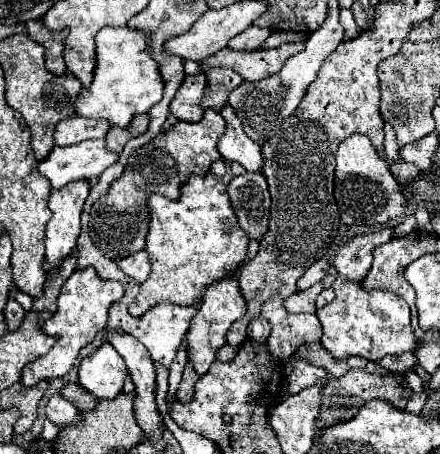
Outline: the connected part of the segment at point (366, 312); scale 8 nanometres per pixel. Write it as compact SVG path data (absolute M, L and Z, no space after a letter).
M338 276L332 288L336 300L318 310L316 316L324 328L322 344L334 358L362 356L376 362L388 354L402 354L416 346L418 340L410 328L410 308L404 300L384 290L364 292L360 282L350 282L344 276Z

